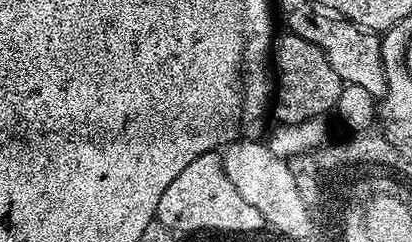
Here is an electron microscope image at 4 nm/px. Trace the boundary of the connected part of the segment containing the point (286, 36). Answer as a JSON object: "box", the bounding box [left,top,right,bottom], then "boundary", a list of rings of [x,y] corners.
{"box":[273,32,345,126],"boundary":[[[290,32],[280,33],[273,46],[273,66],[279,69],[273,114],[279,117],[282,125],[296,126],[310,118],[323,118],[334,111],[345,79],[333,72],[333,64],[329,64],[329,56],[325,56],[320,46]]]}

